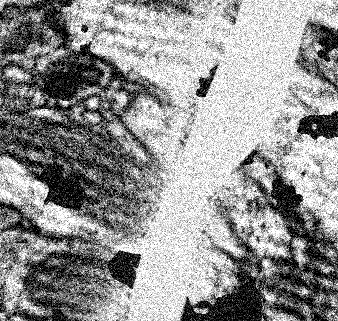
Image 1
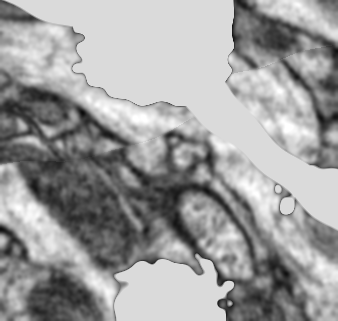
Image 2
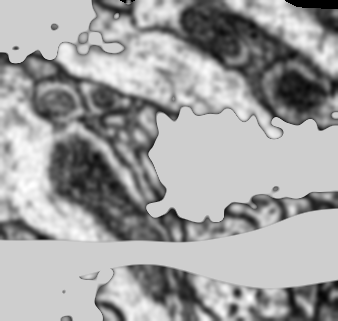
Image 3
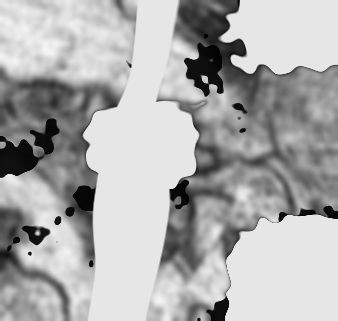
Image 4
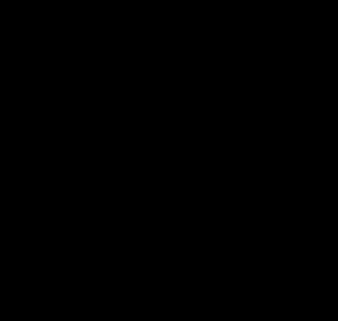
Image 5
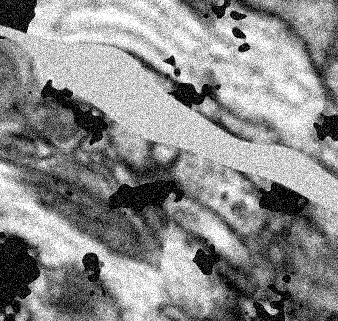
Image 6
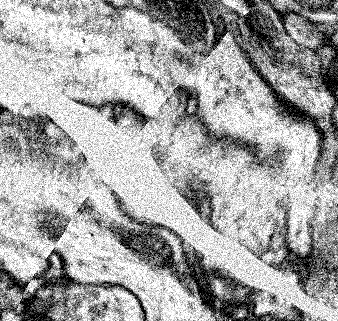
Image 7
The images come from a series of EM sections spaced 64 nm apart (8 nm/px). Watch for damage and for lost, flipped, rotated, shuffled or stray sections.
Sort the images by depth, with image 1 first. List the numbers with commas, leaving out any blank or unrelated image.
1, 2, 6, 3, 7, 4

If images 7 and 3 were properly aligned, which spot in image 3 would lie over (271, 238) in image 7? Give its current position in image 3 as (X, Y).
(266, 297)

